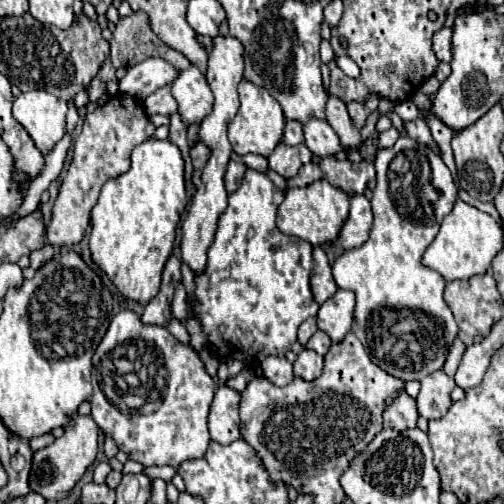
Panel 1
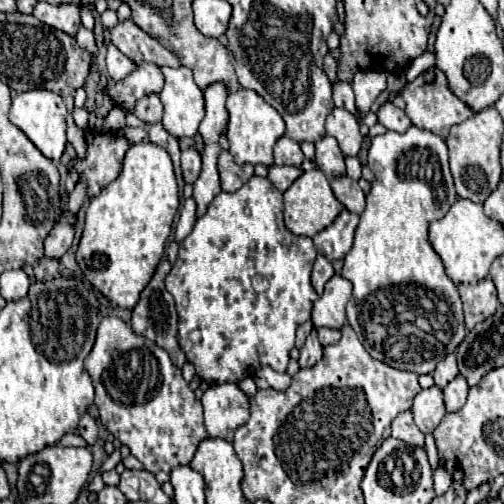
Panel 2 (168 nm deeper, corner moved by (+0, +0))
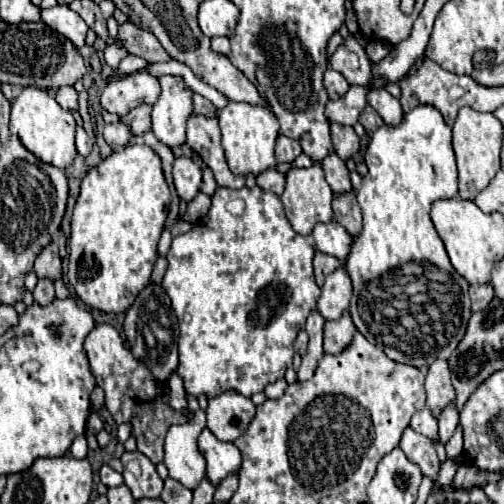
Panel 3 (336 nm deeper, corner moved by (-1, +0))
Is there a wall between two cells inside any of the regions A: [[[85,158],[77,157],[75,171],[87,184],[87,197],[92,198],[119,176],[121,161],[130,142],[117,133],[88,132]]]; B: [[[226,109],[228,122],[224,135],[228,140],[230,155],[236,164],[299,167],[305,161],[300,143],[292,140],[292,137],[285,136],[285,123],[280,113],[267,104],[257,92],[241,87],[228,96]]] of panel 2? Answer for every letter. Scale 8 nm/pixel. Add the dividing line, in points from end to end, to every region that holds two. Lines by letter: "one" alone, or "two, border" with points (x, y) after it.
A: one
B: two, border (284, 136), (282, 135), (273, 145), (272, 159), (274, 163)

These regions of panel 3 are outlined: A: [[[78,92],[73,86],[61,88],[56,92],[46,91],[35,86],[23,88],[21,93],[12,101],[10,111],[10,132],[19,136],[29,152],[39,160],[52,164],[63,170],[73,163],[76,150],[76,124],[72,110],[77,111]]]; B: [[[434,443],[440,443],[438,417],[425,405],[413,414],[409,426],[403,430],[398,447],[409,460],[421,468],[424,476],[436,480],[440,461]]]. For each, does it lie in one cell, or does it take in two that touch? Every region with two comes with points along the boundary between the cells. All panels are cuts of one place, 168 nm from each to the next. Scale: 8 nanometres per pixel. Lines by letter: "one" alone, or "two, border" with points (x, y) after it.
A: two, border (53, 92), (52, 94), (56, 101), (63, 108), (67, 108), (70, 111)
B: two, border (409, 426), (425, 435), (433, 443)

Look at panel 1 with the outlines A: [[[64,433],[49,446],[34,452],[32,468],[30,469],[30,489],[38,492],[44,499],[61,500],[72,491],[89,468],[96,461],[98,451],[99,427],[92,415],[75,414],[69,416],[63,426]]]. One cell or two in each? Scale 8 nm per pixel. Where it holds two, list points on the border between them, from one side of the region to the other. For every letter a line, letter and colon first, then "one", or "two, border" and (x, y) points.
A: one

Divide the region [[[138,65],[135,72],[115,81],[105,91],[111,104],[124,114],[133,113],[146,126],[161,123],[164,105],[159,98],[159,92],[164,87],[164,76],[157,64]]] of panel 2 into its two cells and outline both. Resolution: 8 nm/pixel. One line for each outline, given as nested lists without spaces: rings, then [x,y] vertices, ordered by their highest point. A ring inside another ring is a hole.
[[[139,63],[139,68],[128,77],[120,78],[105,89],[111,104],[124,114],[133,113],[136,102],[148,94],[159,94],[164,87],[164,76],[157,64]]]
[[[148,94],[136,102],[133,108],[136,118],[145,122],[146,126],[161,123],[164,115],[164,105],[162,105],[159,94]]]

